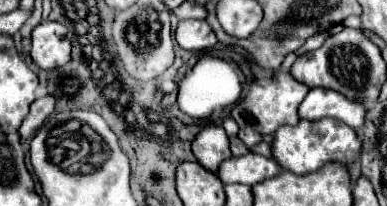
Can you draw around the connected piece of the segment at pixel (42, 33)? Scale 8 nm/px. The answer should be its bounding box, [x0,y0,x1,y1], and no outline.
[31,22,71,70]

